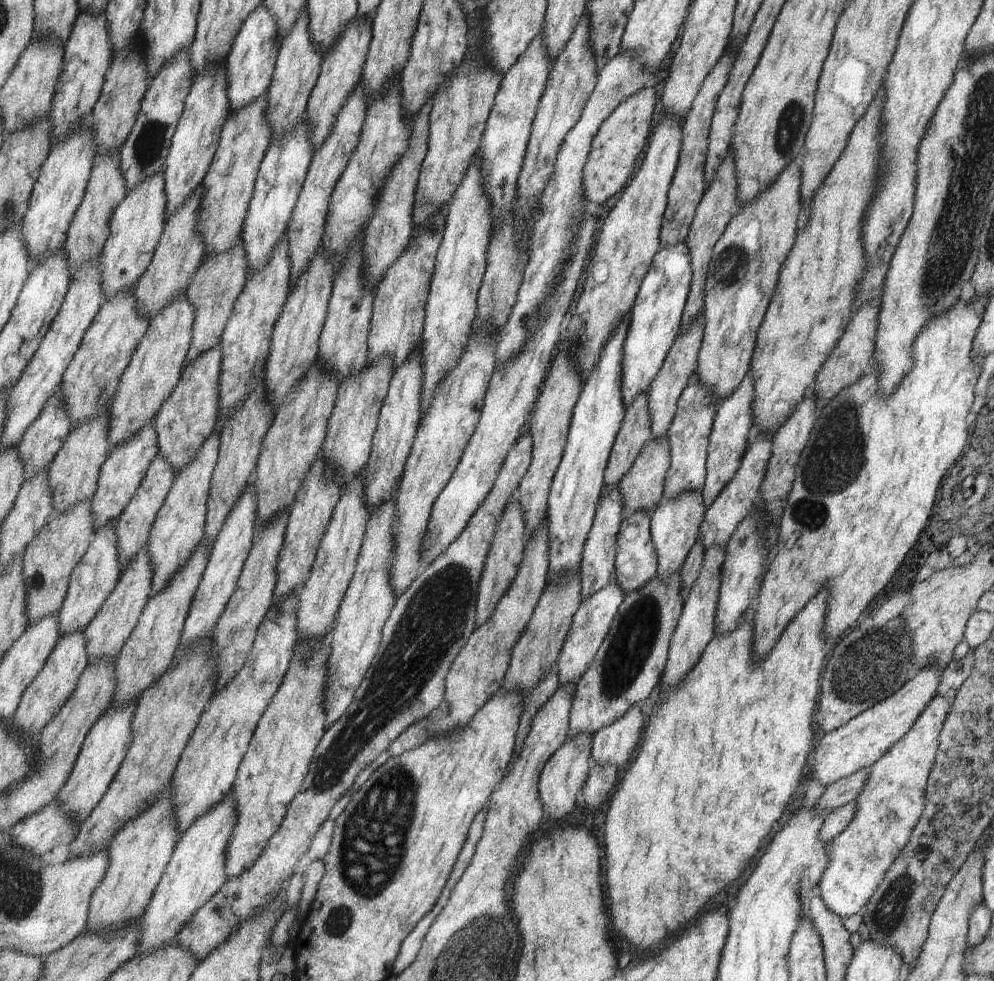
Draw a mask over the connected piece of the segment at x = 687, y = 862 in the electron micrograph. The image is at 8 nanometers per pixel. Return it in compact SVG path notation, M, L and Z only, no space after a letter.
M825 592L817 594L805 608L797 614L797 620L789 622L787 628L783 630L781 638L773 646L771 654L759 662L751 664L749 662L749 648L751 648L751 610L745 612L745 622L737 626L727 636L715 636L704 648L703 654L694 668L682 680L681 686L672 689L665 701L659 700L657 708L653 709L653 715L645 733L645 740L634 758L633 764L623 774L621 782L612 796L607 810L607 824L605 824L605 852L607 852L607 884L609 884L609 898L611 902L611 912L613 912L613 928L619 934L625 934L629 944L635 950L647 950L655 948L661 942L665 942L671 932L677 932L683 924L693 920L697 912L705 906L707 900L711 900L719 890L723 890L727 884L731 884L747 866L747 860L759 850L761 840L769 834L771 826L777 822L781 816L781 810L785 808L787 800L795 792L797 784L802 774L809 748L811 748L811 738L815 731L814 718L817 696L817 680L821 672L821 662L823 662L823 640L819 636L821 624L823 624L823 612L825 612Z

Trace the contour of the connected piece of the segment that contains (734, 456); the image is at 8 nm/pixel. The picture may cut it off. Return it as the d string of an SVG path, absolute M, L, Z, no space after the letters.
M750 373L746 374L740 386L731 395L721 400L716 408L715 418L712 420L711 436L708 439L707 474L704 476L704 486L700 490L703 494L705 508L708 508L716 496L731 482L747 450L753 426L751 410L755 392L753 384L753 377Z

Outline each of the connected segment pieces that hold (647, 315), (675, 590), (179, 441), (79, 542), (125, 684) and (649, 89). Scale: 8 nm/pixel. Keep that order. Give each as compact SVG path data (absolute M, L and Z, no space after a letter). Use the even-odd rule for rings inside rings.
M686 242L662 249L652 262L652 268L649 269L648 275L641 285L640 294L632 308L630 314L632 323L629 327L628 338L624 342L623 396L626 407L630 407L643 392L650 390L653 381L664 367L669 351L672 350L677 337L681 334L680 328L683 324L684 310L688 303L689 293L692 290L693 275L692 256Z
M680 572L667 579L657 574L656 578L649 581L641 590L626 596L593 664L576 684L568 730L569 738L578 737L581 733L592 733L595 736L602 728L623 718L632 706L637 705L641 700L647 700L653 694L653 690L659 686L659 682L662 682L665 667L668 666L672 638L684 610L685 595L681 577Z
M219 344L200 356L182 372L182 379L172 395L165 401L154 421L158 432L159 452L171 461L177 472L196 457L204 442L215 432L220 416L220 376L223 371L223 348Z
M82 501L68 513L54 514L27 547L24 554L24 577L30 625L37 624L48 616L57 615L64 606L73 571L87 554L94 537L92 501Z
M203 539L191 560L172 578L167 588L148 600L136 630L132 632L116 658L116 692L112 700L115 707L137 701L173 666L184 634L185 621L188 619L197 589L204 579L211 550L213 547Z
M653 83L643 87L637 94L625 99L612 115L605 120L592 142L592 152L584 168L584 194L591 203L603 204L619 194L631 182L637 158L643 154L654 130L653 116L657 108L657 90Z

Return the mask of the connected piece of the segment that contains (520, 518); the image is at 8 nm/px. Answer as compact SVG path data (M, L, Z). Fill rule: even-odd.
M517 499L505 509L504 515L498 524L496 535L493 538L486 565L484 566L476 606L476 630L489 622L501 599L507 594L507 591L512 587L513 581L519 574L520 564L523 562L527 547L527 534L528 528L524 510L520 500Z

